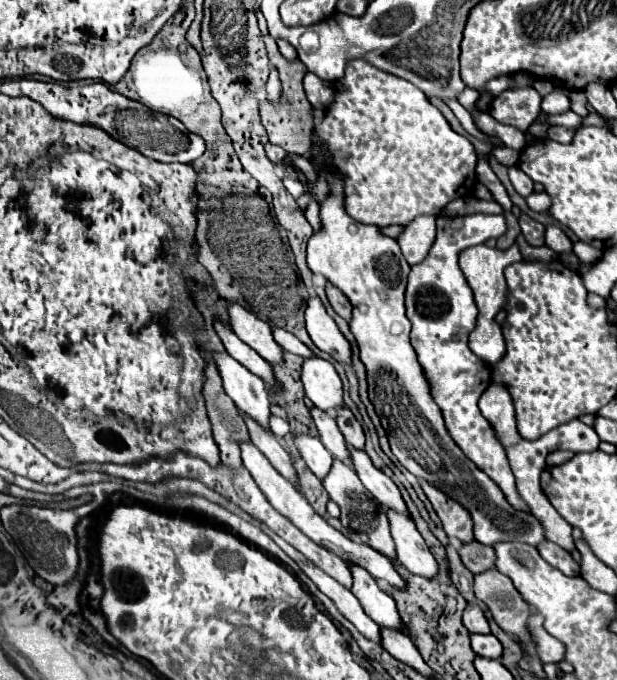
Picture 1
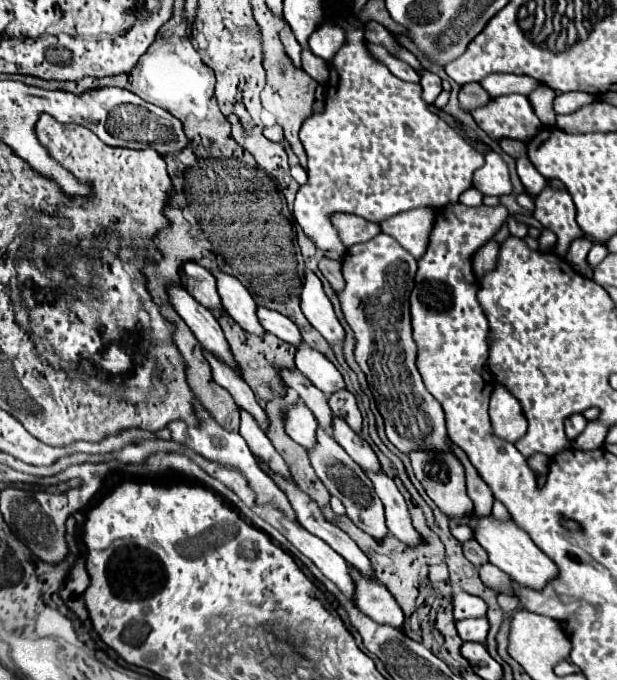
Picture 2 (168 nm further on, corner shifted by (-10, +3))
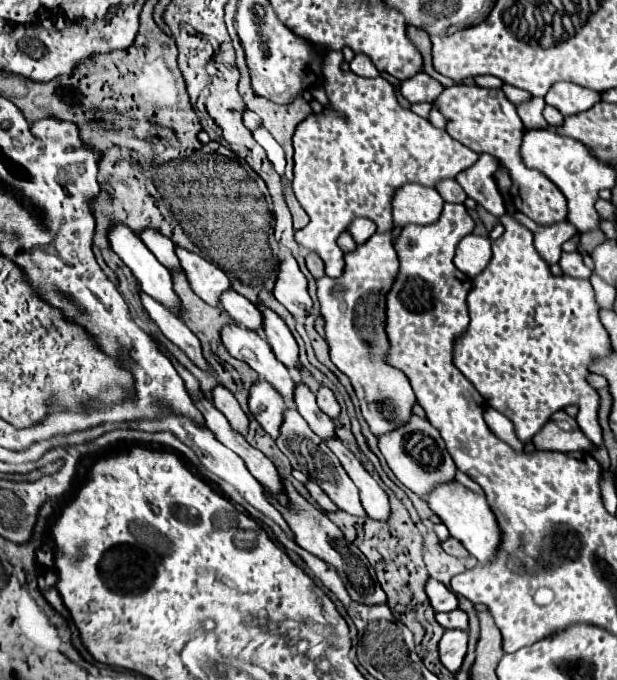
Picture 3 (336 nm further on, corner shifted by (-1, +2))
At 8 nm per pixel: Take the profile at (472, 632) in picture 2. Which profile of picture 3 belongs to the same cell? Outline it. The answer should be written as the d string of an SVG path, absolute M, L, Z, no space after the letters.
M460 608L448 614L436 614L436 620L444 630L468 630L468 616Z

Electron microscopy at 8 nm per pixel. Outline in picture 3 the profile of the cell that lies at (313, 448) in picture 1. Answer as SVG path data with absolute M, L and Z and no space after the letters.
M260 378L250 390L248 406L260 426L276 440L280 436L284 414L288 410L286 400L264 378Z

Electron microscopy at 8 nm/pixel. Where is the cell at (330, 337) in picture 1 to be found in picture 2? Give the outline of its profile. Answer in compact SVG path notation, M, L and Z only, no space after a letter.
M305 271L301 287L301 311L329 343L343 341L345 331L333 313L333 305L325 295L319 277L311 271Z

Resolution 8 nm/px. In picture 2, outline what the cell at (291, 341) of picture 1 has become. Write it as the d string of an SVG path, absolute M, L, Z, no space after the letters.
M257 307L257 317L267 333L273 333L275 337L279 337L291 345L301 345L303 337L299 333L297 325L289 317L281 315L277 311L271 311L267 307Z

